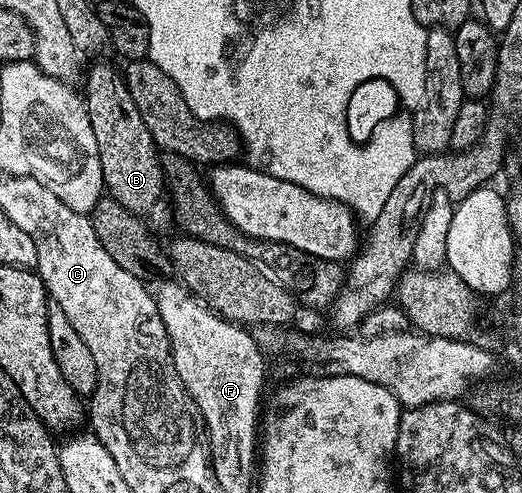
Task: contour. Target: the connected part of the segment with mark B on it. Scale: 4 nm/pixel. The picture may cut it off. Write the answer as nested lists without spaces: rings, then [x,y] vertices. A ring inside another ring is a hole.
[[[94,63],[86,75],[86,91],[84,90],[88,121],[92,125],[92,134],[96,137],[96,145],[100,149],[100,169],[102,182],[109,198],[120,201],[124,209],[128,209],[139,219],[145,221],[155,232],[161,233],[172,227],[172,204],[166,189],[164,168],[160,162],[160,148],[152,141],[152,133],[148,133],[148,125],[144,125],[144,117],[140,117],[140,109],[136,109],[136,101],[132,101],[132,93],[128,93],[128,85],[123,72],[118,71],[110,63]]]

